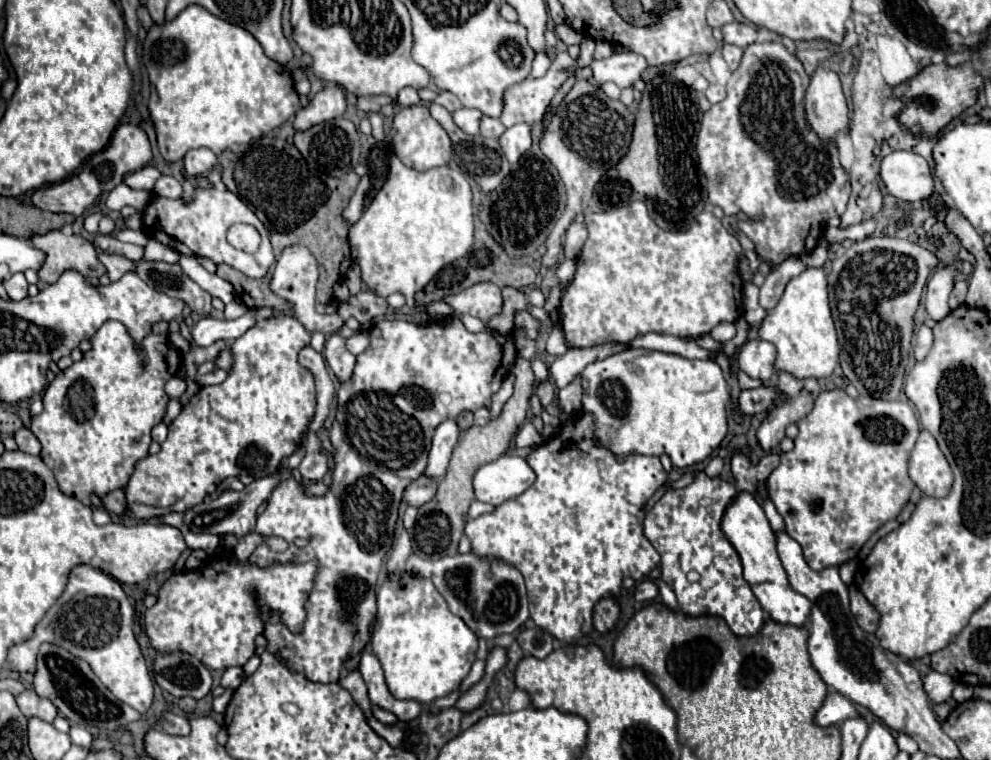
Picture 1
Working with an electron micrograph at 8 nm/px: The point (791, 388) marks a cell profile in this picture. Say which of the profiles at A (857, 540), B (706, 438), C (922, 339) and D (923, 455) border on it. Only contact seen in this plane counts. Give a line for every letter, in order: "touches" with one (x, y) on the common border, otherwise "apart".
A: touches (812, 406)
B: apart
C: apart
D: apart

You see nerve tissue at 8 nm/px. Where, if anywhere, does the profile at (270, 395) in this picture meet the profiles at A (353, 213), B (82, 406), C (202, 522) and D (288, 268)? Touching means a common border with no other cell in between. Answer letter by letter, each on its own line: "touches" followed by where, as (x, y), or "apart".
A: apart
B: touches (133, 470)
C: touches (271, 473)
D: touches (301, 324)

